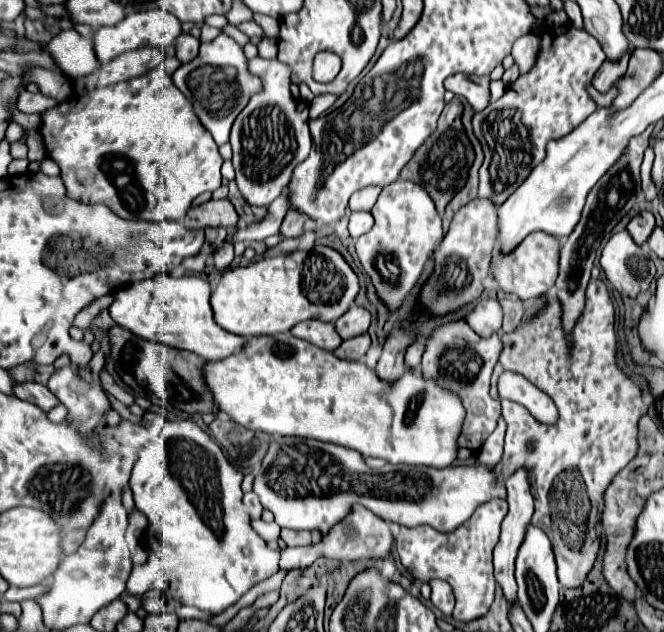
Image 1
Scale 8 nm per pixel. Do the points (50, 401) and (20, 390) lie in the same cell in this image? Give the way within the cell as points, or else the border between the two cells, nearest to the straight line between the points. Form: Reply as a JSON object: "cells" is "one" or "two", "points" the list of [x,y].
{"cells":"one","points":[[38,393]]}

